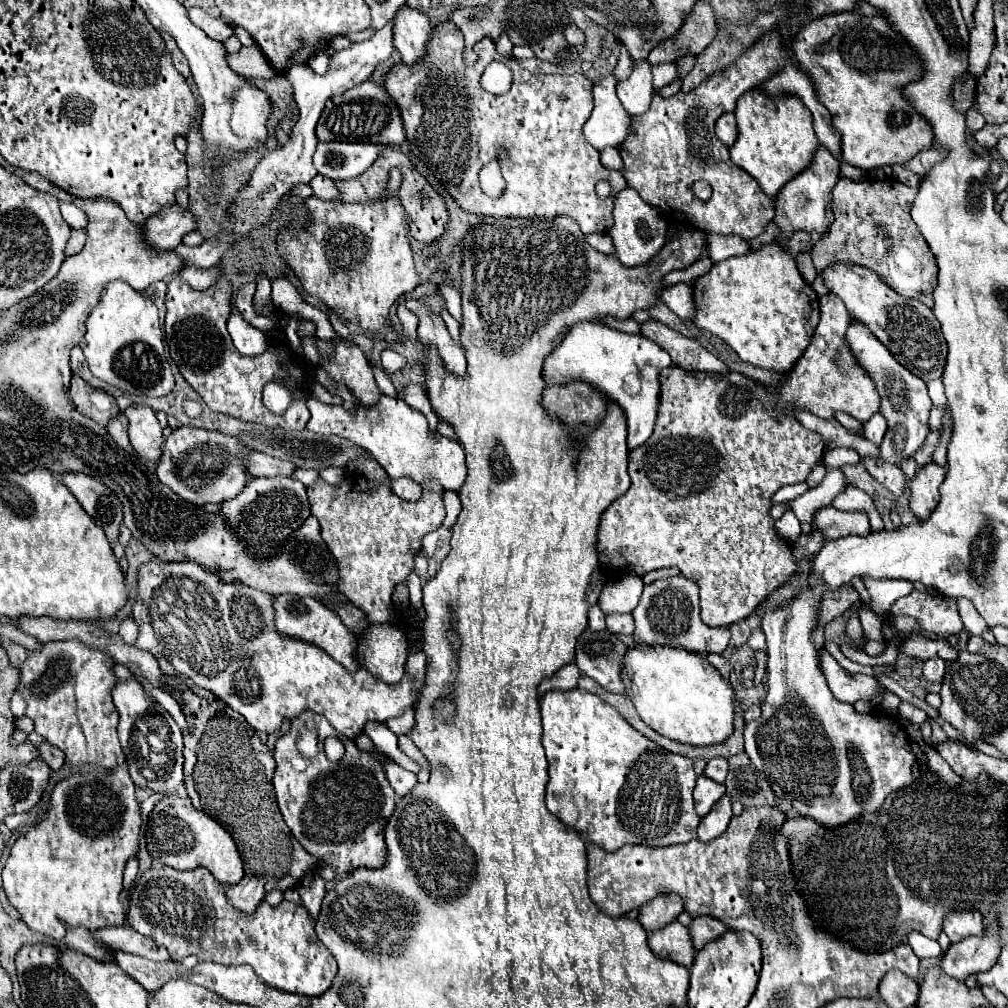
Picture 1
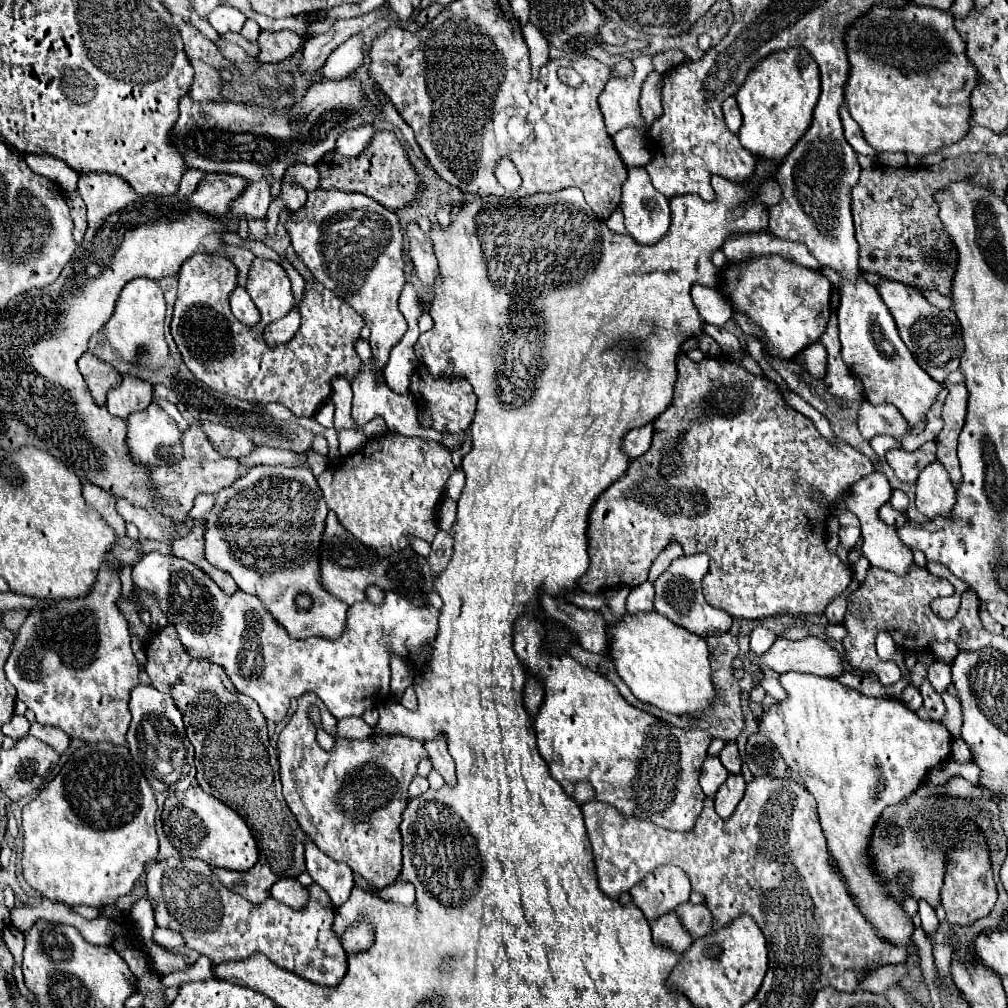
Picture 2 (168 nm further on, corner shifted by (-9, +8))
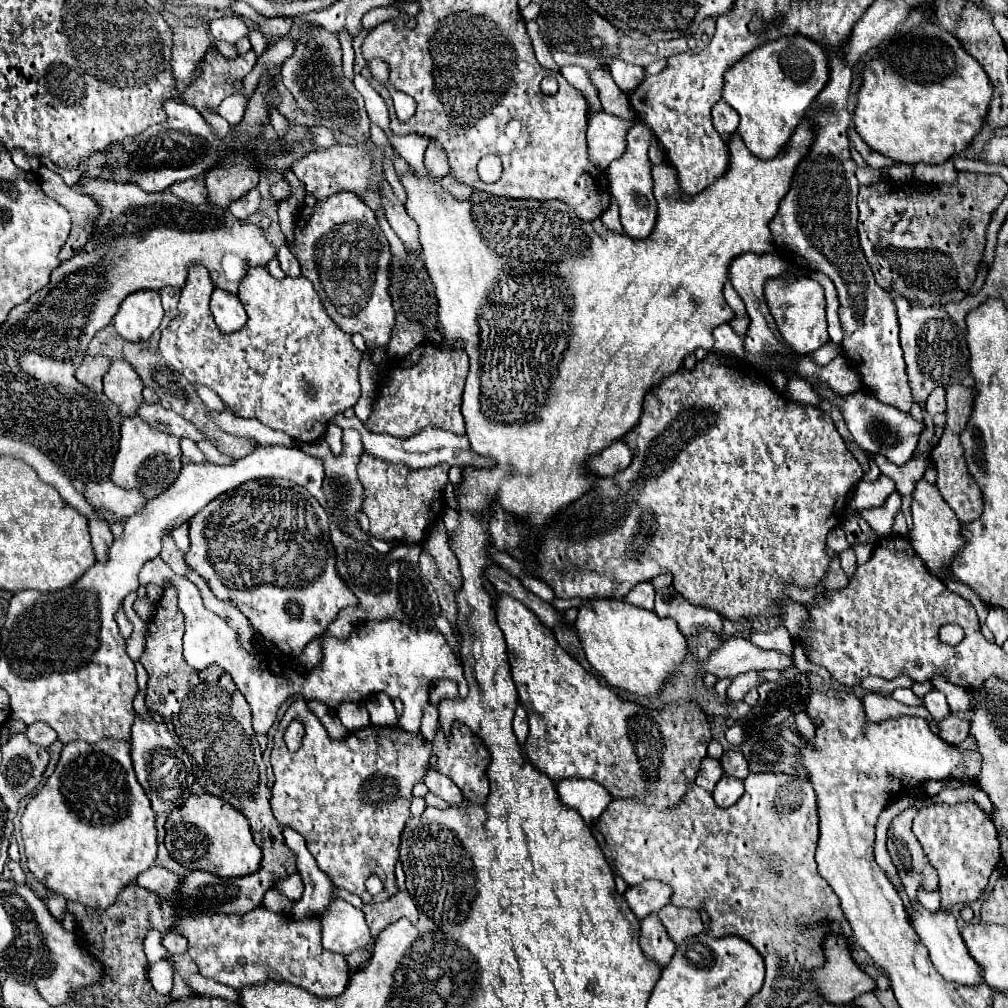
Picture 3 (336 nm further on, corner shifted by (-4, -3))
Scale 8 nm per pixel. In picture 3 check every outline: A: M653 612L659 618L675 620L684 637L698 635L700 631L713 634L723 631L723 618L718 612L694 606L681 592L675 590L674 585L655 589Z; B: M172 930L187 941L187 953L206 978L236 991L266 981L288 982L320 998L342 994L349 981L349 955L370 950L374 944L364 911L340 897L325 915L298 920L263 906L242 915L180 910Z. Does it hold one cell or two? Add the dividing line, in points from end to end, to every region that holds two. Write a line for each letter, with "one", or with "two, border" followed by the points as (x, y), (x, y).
A: one
B: two, border (319, 918), (322, 946), (346, 959)

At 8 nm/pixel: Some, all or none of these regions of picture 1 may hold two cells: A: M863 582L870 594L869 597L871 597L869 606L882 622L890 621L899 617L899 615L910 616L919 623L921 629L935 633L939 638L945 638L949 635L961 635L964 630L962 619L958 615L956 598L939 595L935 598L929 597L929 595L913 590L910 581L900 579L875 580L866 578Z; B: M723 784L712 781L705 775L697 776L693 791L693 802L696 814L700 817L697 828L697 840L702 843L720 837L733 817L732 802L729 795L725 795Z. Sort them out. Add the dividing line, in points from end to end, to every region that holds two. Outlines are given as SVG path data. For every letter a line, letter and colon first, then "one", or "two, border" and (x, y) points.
A: two, border (912, 590), (898, 598), (891, 605), (888, 614), (890, 619)
B: two, border (724, 795), (711, 807), (700, 818)

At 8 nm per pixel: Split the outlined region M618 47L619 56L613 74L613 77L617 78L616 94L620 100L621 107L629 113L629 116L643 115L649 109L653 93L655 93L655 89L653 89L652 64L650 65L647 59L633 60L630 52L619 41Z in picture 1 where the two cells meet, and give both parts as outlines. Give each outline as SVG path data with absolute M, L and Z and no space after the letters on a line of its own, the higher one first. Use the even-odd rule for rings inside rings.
M618 41L618 47L619 56L613 74L613 77L617 78L617 80L626 79L626 76L630 75L631 66L633 66L633 58L631 58L630 52L625 48L624 44Z
M647 59L633 60L630 75L617 80L616 94L629 116L643 115L649 109L653 89L652 64Z

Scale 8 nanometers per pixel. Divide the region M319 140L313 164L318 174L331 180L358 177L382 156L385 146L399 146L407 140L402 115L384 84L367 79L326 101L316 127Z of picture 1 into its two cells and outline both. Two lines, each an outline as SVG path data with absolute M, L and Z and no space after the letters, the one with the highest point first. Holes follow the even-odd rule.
M367 79L326 101L316 127L319 142L365 142L382 146L399 146L407 140L402 115L396 101L390 97L384 84Z
M322 141L314 152L313 164L318 174L331 180L358 177L382 156L385 146L365 142Z

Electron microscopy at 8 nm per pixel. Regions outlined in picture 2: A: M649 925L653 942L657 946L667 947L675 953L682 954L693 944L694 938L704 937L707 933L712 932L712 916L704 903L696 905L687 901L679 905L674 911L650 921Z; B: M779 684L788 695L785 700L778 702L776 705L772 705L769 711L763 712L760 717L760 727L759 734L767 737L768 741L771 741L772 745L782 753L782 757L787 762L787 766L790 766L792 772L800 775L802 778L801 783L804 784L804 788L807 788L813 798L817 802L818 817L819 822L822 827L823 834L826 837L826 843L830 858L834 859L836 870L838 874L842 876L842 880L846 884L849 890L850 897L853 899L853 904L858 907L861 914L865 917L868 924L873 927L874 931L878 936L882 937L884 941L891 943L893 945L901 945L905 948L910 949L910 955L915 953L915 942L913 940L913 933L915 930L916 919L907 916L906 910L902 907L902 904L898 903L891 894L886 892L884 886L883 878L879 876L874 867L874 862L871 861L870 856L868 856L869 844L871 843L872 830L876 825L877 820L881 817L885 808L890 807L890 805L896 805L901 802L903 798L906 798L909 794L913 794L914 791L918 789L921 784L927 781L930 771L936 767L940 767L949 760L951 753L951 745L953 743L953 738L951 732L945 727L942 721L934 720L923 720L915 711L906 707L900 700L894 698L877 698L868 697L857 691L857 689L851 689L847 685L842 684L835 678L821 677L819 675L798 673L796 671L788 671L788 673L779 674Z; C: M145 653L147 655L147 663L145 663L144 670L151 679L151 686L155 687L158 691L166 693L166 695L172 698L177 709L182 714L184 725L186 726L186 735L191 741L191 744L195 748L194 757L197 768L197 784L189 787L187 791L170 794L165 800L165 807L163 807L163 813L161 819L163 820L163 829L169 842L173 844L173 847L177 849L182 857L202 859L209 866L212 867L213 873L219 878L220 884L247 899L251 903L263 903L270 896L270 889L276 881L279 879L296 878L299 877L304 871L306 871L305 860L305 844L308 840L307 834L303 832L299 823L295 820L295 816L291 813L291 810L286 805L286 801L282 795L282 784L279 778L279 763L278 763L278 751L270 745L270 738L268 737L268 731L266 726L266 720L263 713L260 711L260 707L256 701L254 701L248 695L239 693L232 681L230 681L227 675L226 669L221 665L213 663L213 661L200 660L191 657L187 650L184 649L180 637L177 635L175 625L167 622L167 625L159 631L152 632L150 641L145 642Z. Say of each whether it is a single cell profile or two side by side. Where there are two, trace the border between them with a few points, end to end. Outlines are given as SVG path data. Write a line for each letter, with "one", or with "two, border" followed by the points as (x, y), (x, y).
A: two, border (674, 911), (680, 924), (693, 938)
B: one
C: two, border (197, 782), (244, 820), (258, 850), (257, 860), (245, 870), (212, 868)

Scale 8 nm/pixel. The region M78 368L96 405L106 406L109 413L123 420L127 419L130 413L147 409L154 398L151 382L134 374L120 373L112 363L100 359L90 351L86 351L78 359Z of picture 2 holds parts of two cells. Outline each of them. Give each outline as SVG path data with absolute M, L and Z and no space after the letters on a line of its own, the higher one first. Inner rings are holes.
M86 351L78 359L78 368L96 405L106 406L107 393L119 386L122 373L112 363L100 359L90 351Z
M122 374L119 386L107 393L106 408L109 413L125 420L130 413L144 411L154 398L152 384L134 374Z

